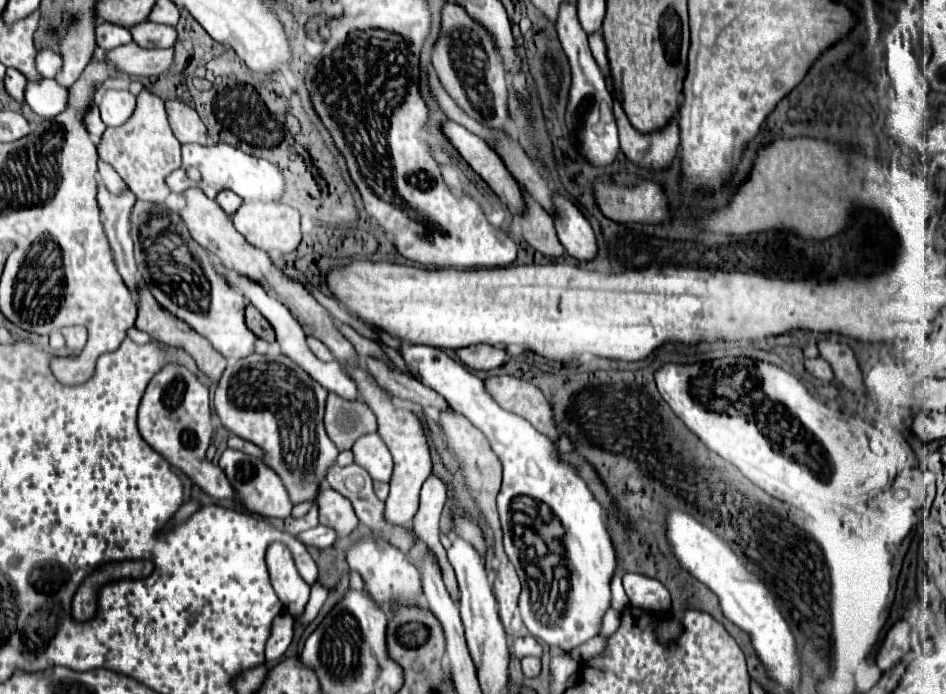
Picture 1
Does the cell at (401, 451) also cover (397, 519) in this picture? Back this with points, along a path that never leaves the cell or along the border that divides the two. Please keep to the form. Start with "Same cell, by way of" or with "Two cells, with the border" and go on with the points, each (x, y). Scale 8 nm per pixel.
Same cell, by way of (410, 457), (414, 471)

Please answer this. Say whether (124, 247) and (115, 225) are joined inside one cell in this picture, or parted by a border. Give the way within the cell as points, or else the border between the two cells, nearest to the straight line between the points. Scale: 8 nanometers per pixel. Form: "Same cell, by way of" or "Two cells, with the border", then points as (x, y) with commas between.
Same cell, by way of (125, 245), (120, 232)

